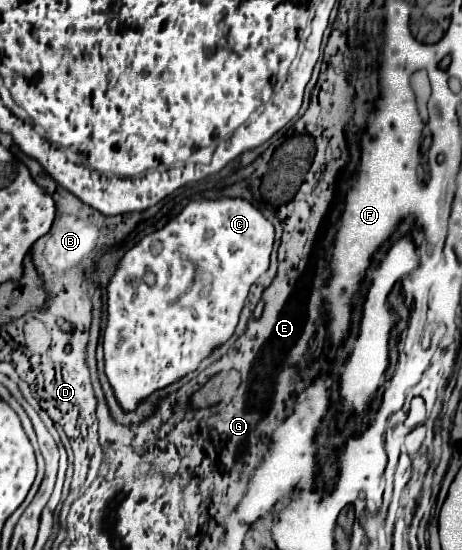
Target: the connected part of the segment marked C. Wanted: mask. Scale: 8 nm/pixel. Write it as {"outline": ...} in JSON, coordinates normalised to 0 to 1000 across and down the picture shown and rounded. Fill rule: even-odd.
{"outline":[[[517,358],[439,365],[426,362],[405,369],[387,391],[361,402],[357,413],[314,427],[258,471],[258,482],[232,518],[232,591],[223,605],[223,645],[227,682],[245,704],[253,733],[271,751],[288,751],[292,740],[327,715],[348,711],[418,678],[439,653],[448,653],[470,631],[504,613],[543,518],[582,489],[591,442],[591,405],[539,365]],[[374,467],[405,467],[413,475],[394,475],[394,487],[390,482],[387,489],[370,485],[366,505],[366,475]],[[416,475],[426,475],[426,482],[439,482],[439,489],[461,500],[457,525],[444,540],[433,540],[437,516],[424,513],[424,484]],[[361,518],[383,551],[361,547]]]}

